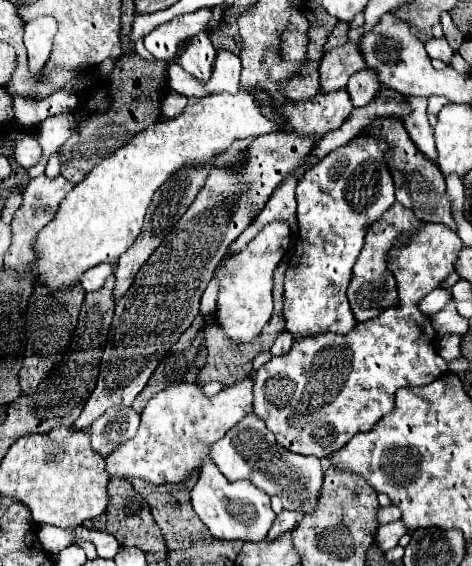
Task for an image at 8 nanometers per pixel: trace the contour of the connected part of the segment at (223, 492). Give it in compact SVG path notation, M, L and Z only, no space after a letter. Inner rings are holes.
M211 460L203 462L201 478L191 490L191 504L201 522L209 528L209 532L221 540L253 540L253 542L265 540L275 520L269 494L265 494L263 490L245 480L237 482L225 480L219 468Z

